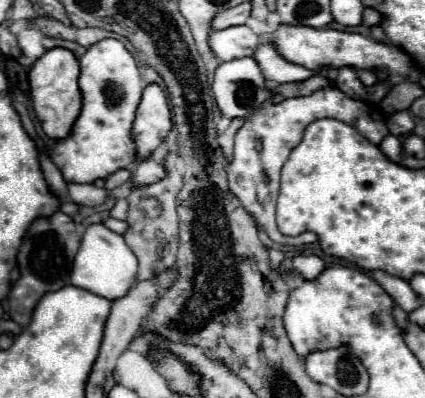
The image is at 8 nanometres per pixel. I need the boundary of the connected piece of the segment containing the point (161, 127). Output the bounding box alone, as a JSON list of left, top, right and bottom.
[131,85,171,161]

